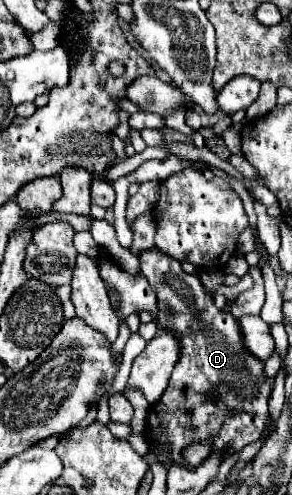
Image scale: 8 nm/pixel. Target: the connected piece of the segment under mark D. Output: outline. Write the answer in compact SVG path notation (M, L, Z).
M155 247L141 253L139 261L141 261L141 273L147 277L147 281L151 283L157 295L157 327L175 335L175 339L179 339L179 349L181 349L179 363L175 365L171 373L171 383L167 385L167 391L163 391L161 399L153 403L149 409L147 419L153 419L153 421L147 429L147 435L159 447L169 449L169 457L173 463L179 463L179 467L189 471L195 471L195 469L187 465L183 449L191 443L211 443L213 451L225 451L221 455L221 459L225 461L233 453L241 451L245 445L261 439L265 431L265 423L269 419L267 403L269 403L275 379L265 375L265 363L261 359L255 359L255 355L253 357L249 355L243 343L243 335L241 335L241 327L237 319L215 305L213 295L205 291L197 275L185 273L177 259L163 255Z

